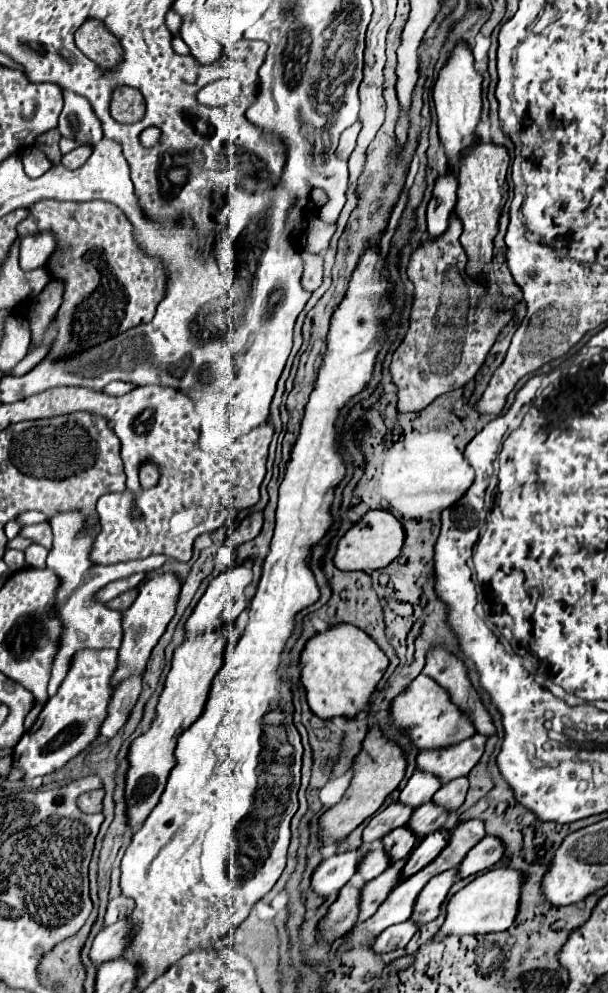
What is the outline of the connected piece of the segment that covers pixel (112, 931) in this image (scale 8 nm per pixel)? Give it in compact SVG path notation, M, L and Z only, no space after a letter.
M118 921L110 927L104 927L92 943L90 949L90 961L98 967L106 961L118 959L122 955L122 949L126 945L126 933L128 933L128 925L126 921Z

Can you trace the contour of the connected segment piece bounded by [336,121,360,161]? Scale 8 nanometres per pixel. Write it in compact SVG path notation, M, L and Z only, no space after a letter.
M356 121L352 127L348 127L348 129L342 133L340 143L338 143L338 149L336 149L336 155L338 155L340 159L344 159L344 161L346 161L346 159L350 157L350 153L354 151L358 131L360 131L360 121Z

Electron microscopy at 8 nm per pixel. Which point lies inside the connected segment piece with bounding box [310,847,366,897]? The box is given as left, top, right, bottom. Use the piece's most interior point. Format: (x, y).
(331, 874)

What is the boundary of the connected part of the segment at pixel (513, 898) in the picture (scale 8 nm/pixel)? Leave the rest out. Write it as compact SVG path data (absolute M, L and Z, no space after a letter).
M506 867L490 869L484 875L478 875L448 901L446 921L428 943L438 943L450 935L482 935L508 929L516 917L520 901L520 883L522 883L520 871Z

